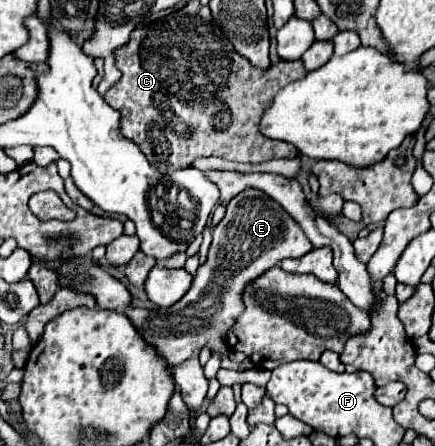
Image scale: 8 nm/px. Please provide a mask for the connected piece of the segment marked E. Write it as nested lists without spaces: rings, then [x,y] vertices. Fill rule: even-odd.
[[[244,190],[234,196],[226,208],[226,216],[214,228],[212,246],[206,264],[198,268],[190,290],[170,308],[134,308],[128,306],[122,312],[142,338],[156,350],[156,354],[168,364],[178,366],[188,358],[196,358],[202,346],[222,352],[222,368],[246,371],[254,368],[249,358],[237,364],[228,358],[228,346],[224,346],[224,334],[228,326],[240,316],[244,304],[240,304],[240,290],[264,274],[264,270],[280,264],[284,258],[300,258],[314,246],[308,242],[304,230],[290,218],[290,214],[260,190]]]

